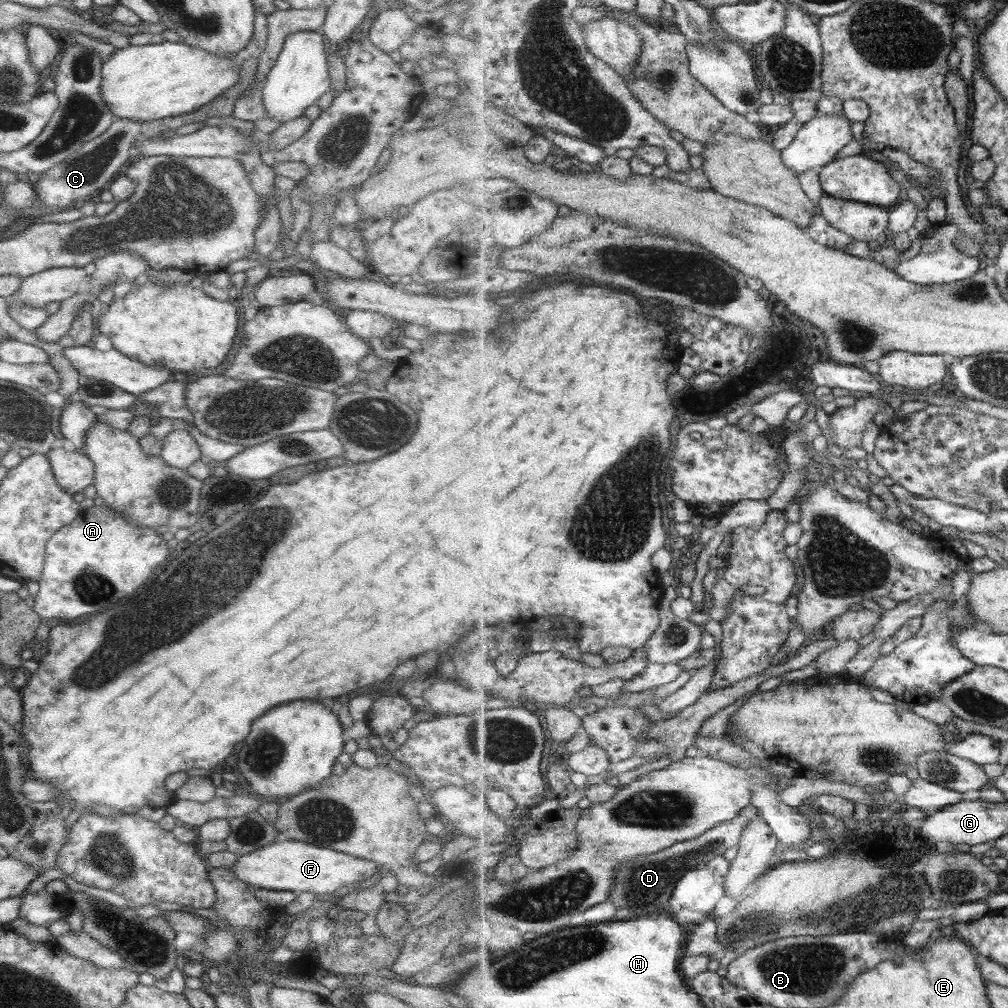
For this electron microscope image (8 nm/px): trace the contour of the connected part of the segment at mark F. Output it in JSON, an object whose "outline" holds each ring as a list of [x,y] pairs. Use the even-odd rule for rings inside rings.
{"outline":[[[289,839],[285,842],[271,842],[245,856],[239,856],[230,867],[237,880],[253,889],[287,891],[296,895],[303,891],[313,892],[315,895],[331,894],[341,886],[369,878],[377,868],[371,861]]]}

